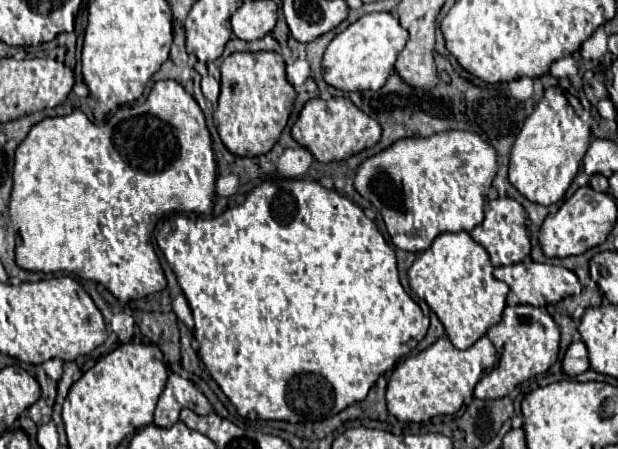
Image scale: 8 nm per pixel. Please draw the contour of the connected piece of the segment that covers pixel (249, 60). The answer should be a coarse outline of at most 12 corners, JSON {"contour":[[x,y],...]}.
{"contour":[[276,52],[222,62],[214,124],[236,156],[272,150],[296,92]]}

